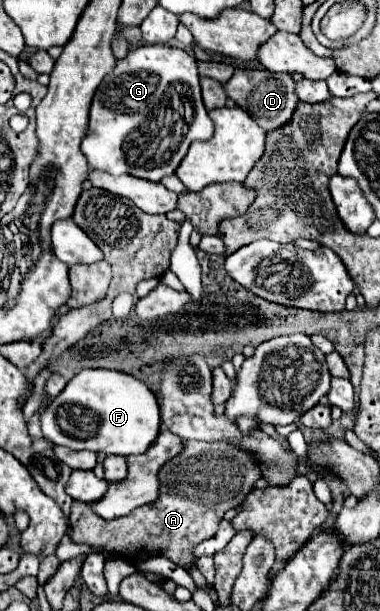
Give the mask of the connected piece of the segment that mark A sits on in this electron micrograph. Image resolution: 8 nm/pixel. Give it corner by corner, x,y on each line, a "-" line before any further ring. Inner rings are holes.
186,442
186,452
162,468
162,494
158,502
140,506
114,520
98,518
84,502
72,502
72,540
112,548
118,556
126,554
124,544
132,544
132,564
152,556
166,556
172,562
186,564
192,560
190,550
218,532
224,512
236,508
258,478
258,464
238,446
226,446
226,442

